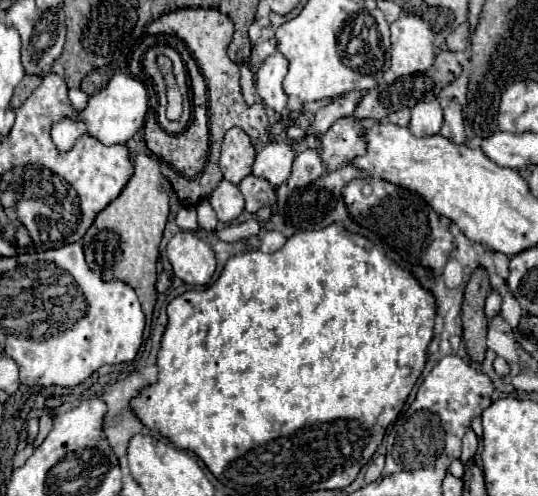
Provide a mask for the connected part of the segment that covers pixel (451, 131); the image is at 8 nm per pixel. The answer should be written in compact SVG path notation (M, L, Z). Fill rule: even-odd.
M450 102L450 106L444 110L444 124L440 130L440 136L446 136L448 140L454 140L454 144L464 144L464 120L460 106L456 102Z

